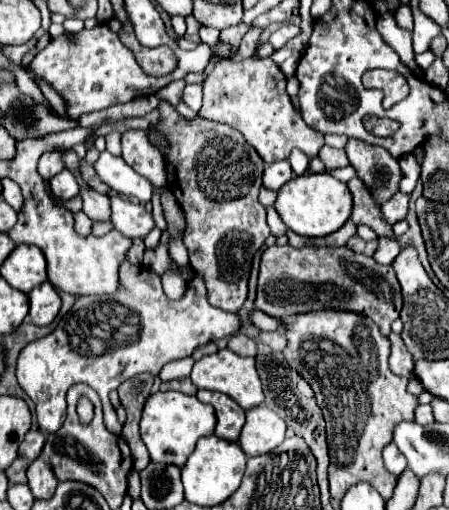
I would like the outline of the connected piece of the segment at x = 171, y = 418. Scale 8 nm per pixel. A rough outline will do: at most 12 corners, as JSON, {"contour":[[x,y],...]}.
{"contour":[[182,392],[146,400],[140,432],[152,462],[182,468],[214,434],[210,404]]}

